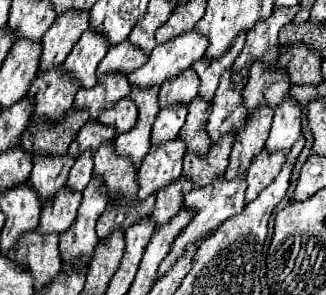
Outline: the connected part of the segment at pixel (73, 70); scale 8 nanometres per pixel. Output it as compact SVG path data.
M87 29L73 47L73 51L69 53L69 57L65 59L65 63L61 65L61 69L69 77L77 79L79 87L93 87L93 83L97 83L95 77L97 65L105 57L107 49L109 49L109 41L97 31Z

